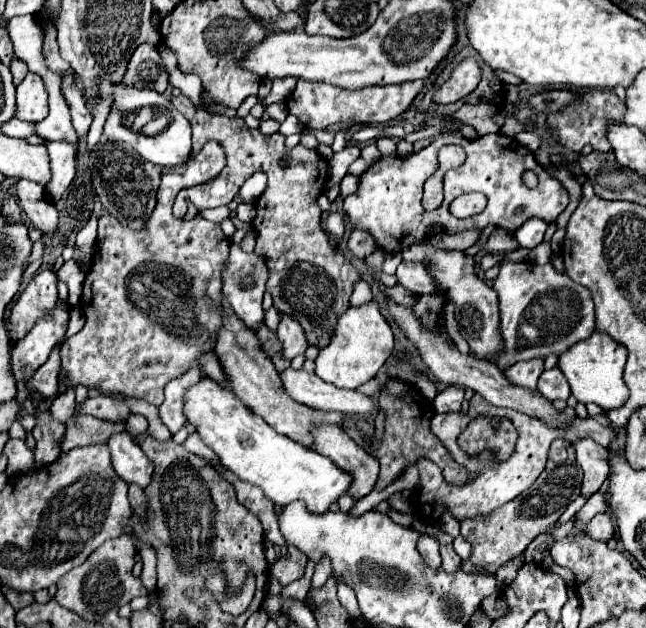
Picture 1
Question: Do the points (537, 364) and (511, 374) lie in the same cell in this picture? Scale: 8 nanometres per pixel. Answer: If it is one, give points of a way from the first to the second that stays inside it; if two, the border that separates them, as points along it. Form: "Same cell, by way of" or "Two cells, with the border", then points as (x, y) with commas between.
Same cell, by way of (533, 363), (521, 377)

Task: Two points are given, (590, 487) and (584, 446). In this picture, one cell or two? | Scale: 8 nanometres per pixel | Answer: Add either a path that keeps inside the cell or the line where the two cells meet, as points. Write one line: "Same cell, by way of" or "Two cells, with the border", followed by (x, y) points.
Same cell, by way of (587, 467)

